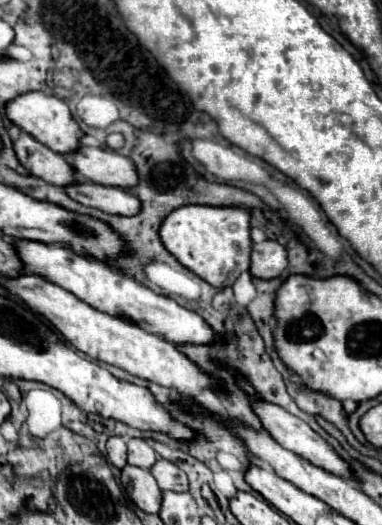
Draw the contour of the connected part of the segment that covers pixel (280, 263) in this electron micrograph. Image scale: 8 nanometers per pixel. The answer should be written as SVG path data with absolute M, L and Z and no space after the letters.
M262 241L256 243L252 249L252 265L250 273L260 279L274 279L278 277L288 265L286 249L278 241Z

